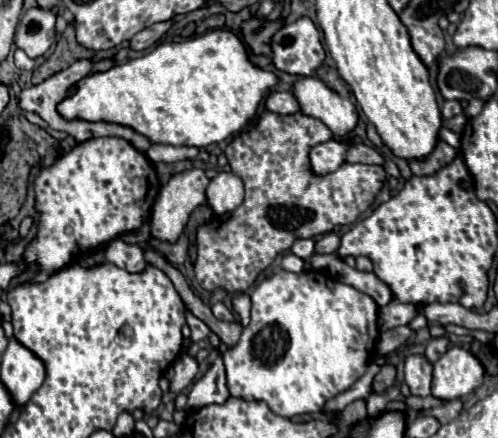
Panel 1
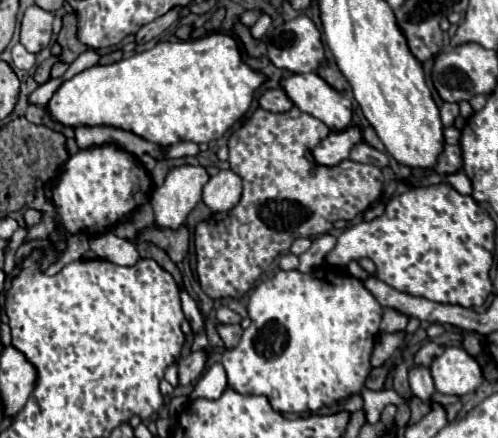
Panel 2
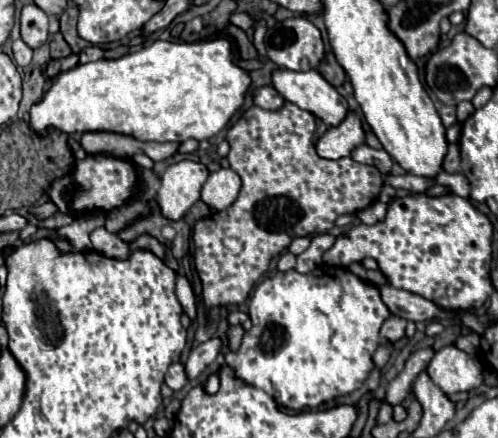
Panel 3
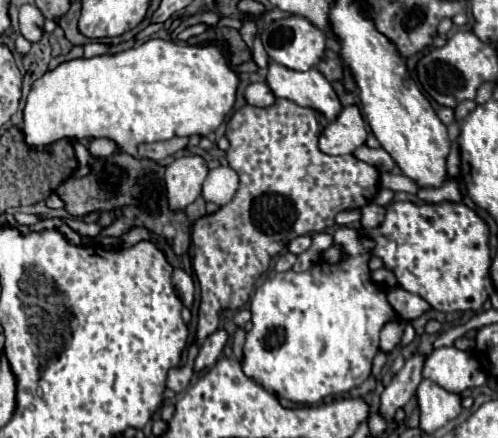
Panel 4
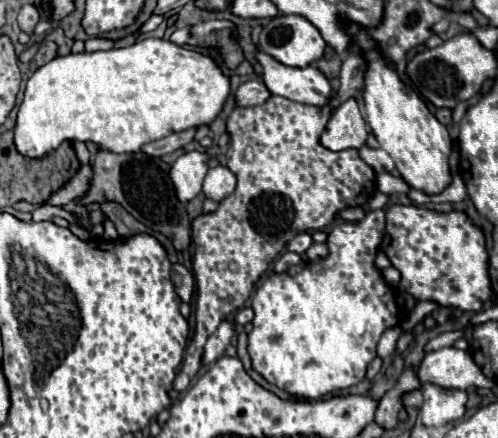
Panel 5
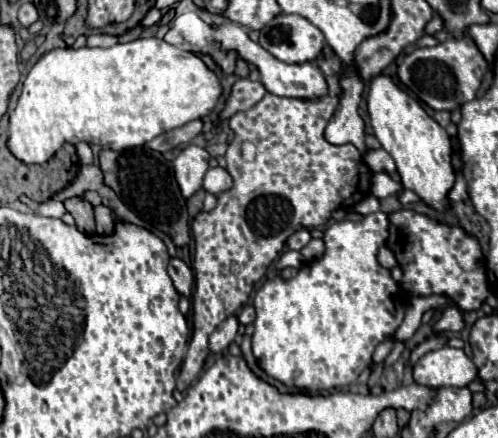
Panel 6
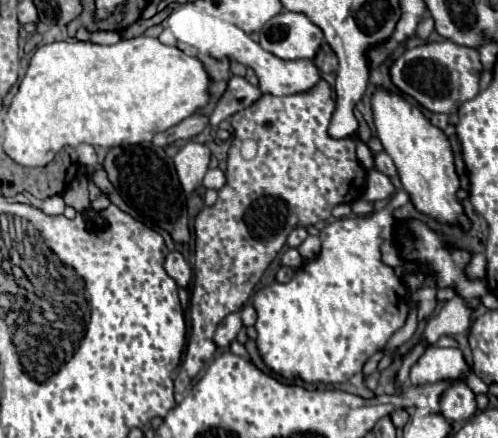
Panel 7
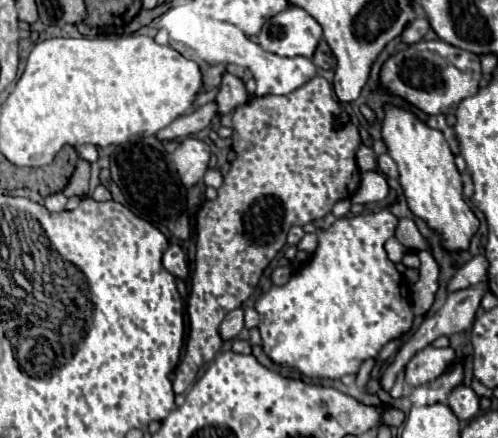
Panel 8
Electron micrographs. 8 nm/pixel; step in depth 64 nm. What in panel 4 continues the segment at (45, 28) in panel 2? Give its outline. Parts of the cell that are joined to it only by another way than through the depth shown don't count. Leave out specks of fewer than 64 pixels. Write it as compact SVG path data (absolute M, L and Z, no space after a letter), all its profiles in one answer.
M24 4L20 8L20 32L24 38L28 38L30 42L40 40L42 24L44 24L44 16L34 4Z

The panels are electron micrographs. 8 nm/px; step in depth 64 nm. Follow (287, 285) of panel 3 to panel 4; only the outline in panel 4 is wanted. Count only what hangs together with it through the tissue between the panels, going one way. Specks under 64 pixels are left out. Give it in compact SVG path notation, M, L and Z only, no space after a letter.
M340 226L336 232L334 232L334 246L340 246L342 252L346 254L344 260L336 262L336 264L328 264L328 262L318 262L314 264L310 270L306 272L282 272L282 274L274 274L272 278L268 278L262 286L256 288L254 296L252 296L252 302L250 302L250 312L252 312L252 330L246 334L246 344L244 344L244 362L242 362L242 368L244 368L244 374L250 376L252 380L256 380L258 384L262 384L266 390L270 392L276 392L278 396L284 396L292 402L298 402L298 404L318 404L322 398L326 396L332 396L332 394L344 394L356 386L360 386L368 376L370 376L370 366L372 366L372 358L378 354L378 336L380 330L384 328L384 324L392 322L392 320L398 320L394 308L390 306L388 298L386 298L386 290L378 284L372 282L370 278L370 266L368 266L368 260L372 258L372 250L374 250L374 238L370 236L364 236L360 234L358 228L352 228L352 226Z

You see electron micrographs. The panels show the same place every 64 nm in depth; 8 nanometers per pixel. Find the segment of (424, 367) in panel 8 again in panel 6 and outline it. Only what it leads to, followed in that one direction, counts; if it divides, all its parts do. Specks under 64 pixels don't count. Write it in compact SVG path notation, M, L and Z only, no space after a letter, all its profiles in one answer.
M450 346L428 352L414 366L414 382L430 388L468 386L476 378L476 366L464 350Z

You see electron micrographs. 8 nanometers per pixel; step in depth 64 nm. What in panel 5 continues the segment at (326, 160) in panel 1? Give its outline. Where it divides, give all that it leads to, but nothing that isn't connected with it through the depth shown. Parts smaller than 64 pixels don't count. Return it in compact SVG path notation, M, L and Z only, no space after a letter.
M348 98L330 116L326 130L320 136L320 142L330 150L362 148L366 144L366 136L366 120L360 114L358 102L356 98Z

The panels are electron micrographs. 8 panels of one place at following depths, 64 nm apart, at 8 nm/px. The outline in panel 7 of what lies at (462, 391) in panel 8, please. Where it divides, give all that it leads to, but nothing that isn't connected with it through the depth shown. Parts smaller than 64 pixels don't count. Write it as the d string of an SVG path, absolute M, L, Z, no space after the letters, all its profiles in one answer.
M454 382L440 400L440 412L452 422L468 420L476 414L476 394L466 386L466 382Z

